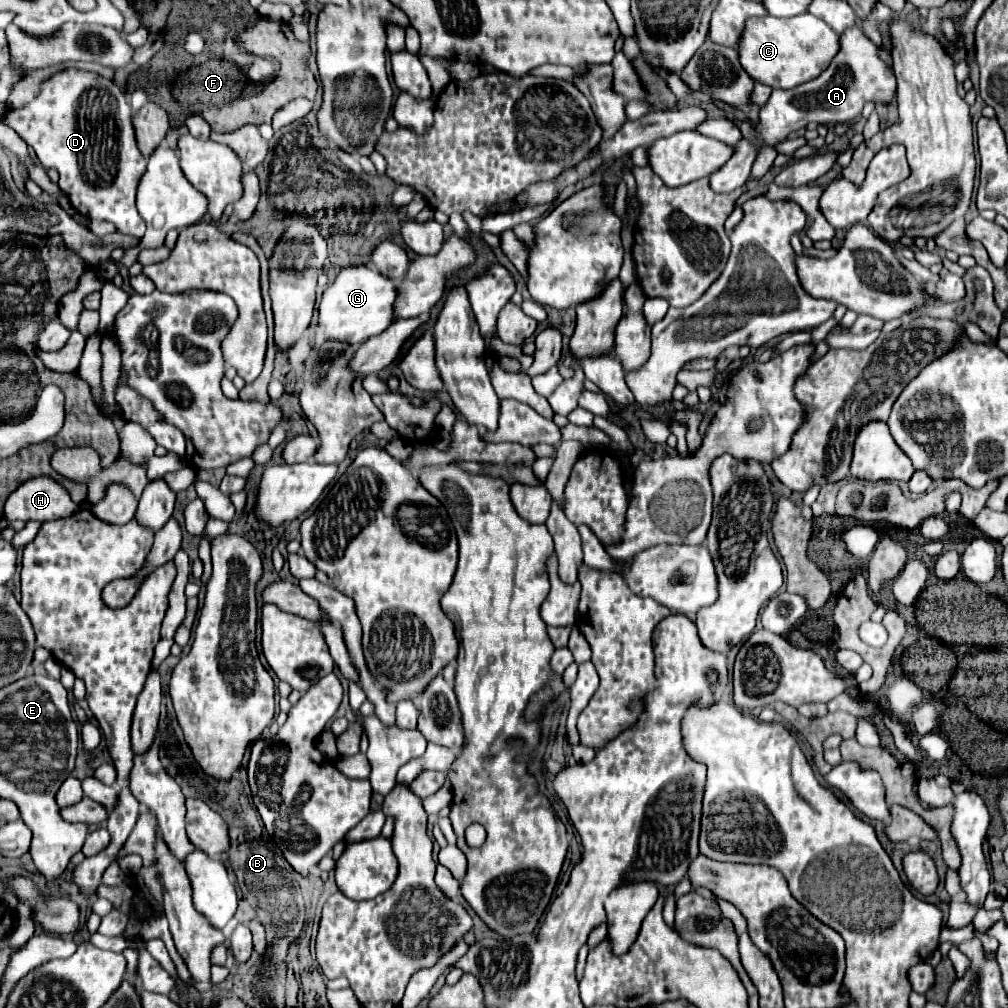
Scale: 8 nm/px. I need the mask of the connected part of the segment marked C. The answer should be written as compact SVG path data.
M810 13L790 19L752 17L746 21L738 41L740 65L754 79L768 87L792 89L804 81L816 79L838 53L838 35L824 21Z

